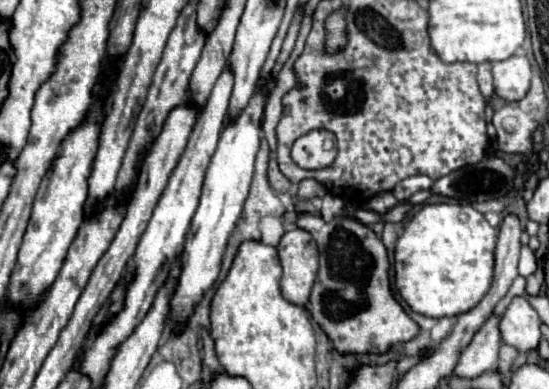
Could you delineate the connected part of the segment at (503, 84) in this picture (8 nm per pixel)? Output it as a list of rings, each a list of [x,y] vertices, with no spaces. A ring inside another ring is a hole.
[[[514,54],[506,60],[494,62],[492,74],[494,74],[494,92],[506,102],[516,102],[522,100],[522,96],[526,96],[532,78],[532,68],[526,56]]]

